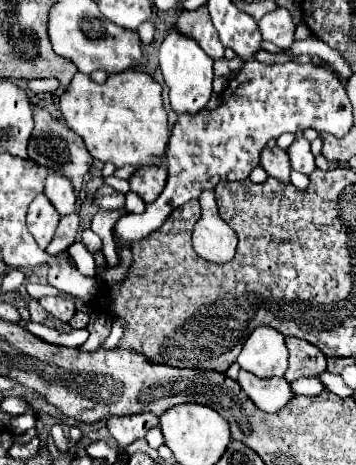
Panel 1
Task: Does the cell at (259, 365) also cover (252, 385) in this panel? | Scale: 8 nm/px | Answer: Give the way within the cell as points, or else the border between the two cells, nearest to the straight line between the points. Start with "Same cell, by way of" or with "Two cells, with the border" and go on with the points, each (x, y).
Two cells, with the border (242, 369), (246, 370), (247, 372), (252, 372), (253, 374), (255, 374), (255, 376), (259, 376), (259, 378), (284, 377)

